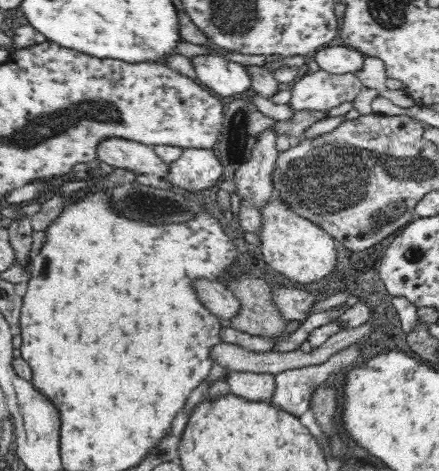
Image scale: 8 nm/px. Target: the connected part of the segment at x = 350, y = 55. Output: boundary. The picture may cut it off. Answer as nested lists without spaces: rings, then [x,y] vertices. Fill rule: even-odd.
[[[346,45],[324,46],[318,51],[314,59],[319,69],[328,73],[355,73],[362,69],[365,55]]]

